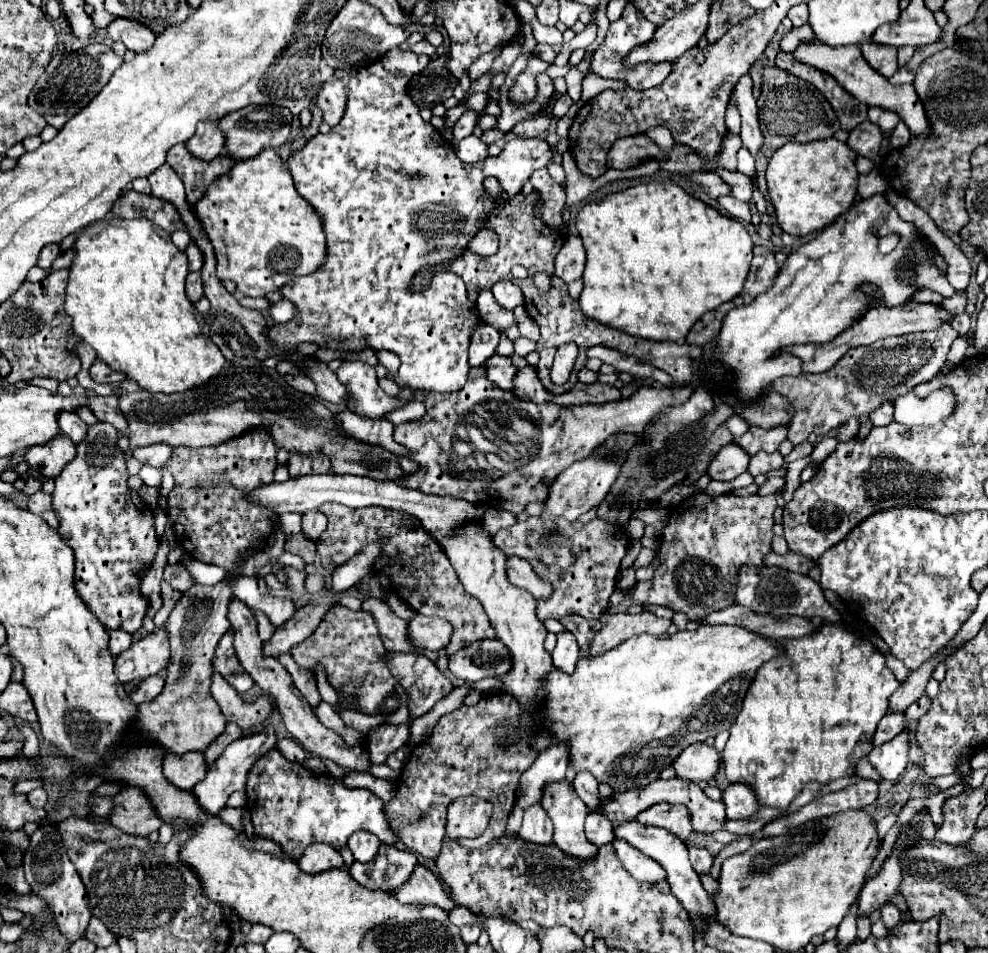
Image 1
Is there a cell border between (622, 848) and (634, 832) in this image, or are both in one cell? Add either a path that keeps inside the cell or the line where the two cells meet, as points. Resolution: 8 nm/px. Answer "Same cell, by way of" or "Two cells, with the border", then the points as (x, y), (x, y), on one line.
Two cells, with the border (616, 839), (626, 840), (635, 848), (638, 848), (647, 856), (653, 858), (653, 860), (656, 860), (667, 871), (667, 879)

